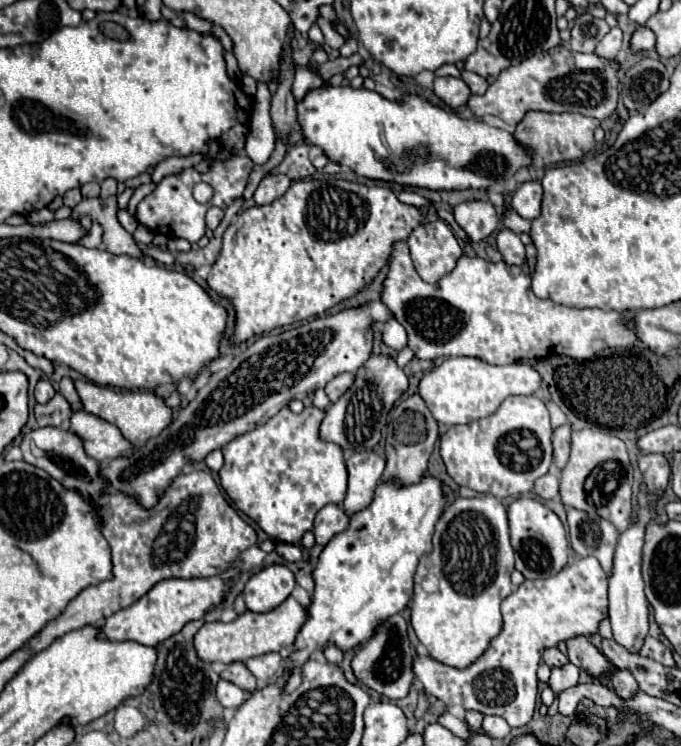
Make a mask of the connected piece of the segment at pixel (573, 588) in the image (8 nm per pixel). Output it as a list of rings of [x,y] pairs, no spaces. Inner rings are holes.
[[[594,556],[578,558],[576,562],[564,566],[556,576],[544,580],[524,580],[504,602],[502,602],[504,626],[498,638],[492,640],[490,648],[466,670],[456,670],[452,666],[440,664],[432,658],[418,658],[414,662],[414,674],[420,678],[428,696],[442,700],[446,706],[462,704],[466,710],[478,710],[482,714],[498,714],[512,728],[526,726],[532,720],[536,698],[538,698],[538,680],[536,670],[546,648],[556,648],[560,642],[566,642],[576,636],[594,636],[598,634],[600,622],[608,618],[608,574]]]

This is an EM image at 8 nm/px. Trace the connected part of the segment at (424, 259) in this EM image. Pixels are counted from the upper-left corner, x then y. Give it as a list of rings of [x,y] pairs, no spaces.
[[[442,220],[426,222],[414,228],[408,238],[408,248],[418,276],[428,284],[436,284],[450,274],[462,256],[454,234]]]

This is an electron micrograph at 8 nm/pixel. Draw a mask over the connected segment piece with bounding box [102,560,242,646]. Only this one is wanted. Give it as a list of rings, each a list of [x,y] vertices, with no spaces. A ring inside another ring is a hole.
[[[234,560],[234,564],[226,572],[210,578],[168,578],[158,582],[138,602],[106,618],[102,626],[102,638],[134,640],[146,646],[158,646],[160,642],[168,640],[172,634],[178,634],[188,622],[200,620],[212,608],[222,606],[222,602],[230,594],[230,586],[240,576],[240,564],[242,564],[240,560]]]

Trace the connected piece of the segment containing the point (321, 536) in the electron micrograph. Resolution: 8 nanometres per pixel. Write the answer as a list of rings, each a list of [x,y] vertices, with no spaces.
[[[328,504],[324,506],[314,520],[314,534],[316,534],[316,542],[318,544],[328,544],[338,532],[346,530],[350,522],[350,516],[344,512],[342,506],[338,504]]]

